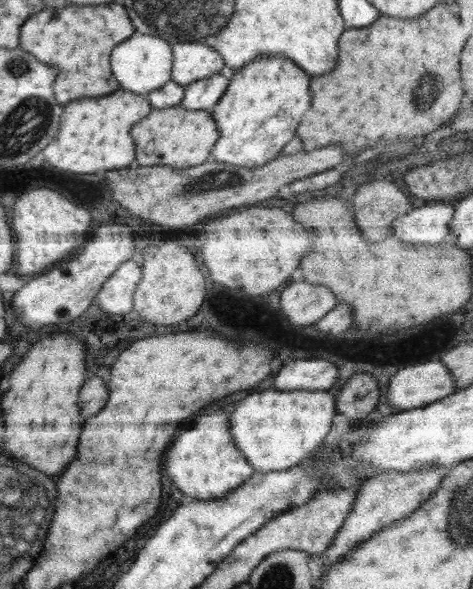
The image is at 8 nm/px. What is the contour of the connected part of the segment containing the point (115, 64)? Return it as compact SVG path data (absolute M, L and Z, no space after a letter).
M136 31L126 41L122 41L122 45L118 45L110 57L112 75L116 77L120 88L143 95L160 89L171 80L172 64L172 46L167 41Z

